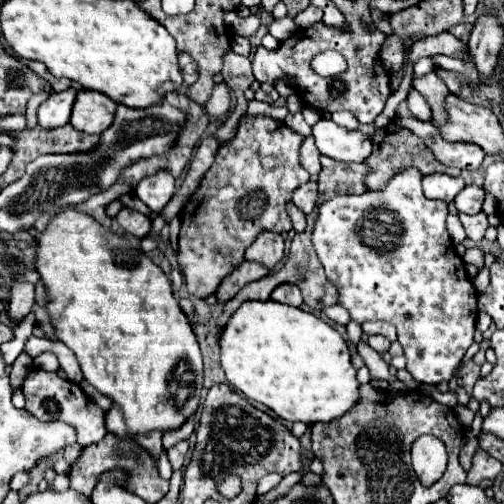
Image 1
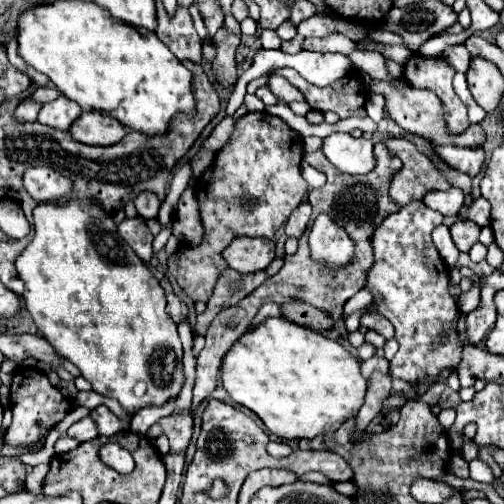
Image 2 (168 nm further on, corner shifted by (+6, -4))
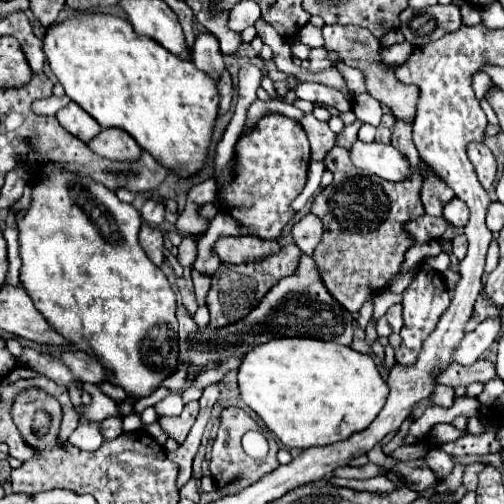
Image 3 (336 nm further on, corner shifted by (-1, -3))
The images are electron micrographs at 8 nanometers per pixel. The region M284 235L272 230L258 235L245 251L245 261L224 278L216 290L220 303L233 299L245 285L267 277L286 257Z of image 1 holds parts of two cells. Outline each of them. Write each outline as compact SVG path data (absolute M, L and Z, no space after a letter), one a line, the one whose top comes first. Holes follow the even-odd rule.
M272 230L261 233L246 249L245 261L257 262L274 270L274 267L286 257L284 240L283 234L273 233Z
M244 261L232 273L229 273L218 286L218 290L215 293L219 302L225 303L230 301L245 285L252 281L258 281L262 277L267 277L270 270L260 263Z

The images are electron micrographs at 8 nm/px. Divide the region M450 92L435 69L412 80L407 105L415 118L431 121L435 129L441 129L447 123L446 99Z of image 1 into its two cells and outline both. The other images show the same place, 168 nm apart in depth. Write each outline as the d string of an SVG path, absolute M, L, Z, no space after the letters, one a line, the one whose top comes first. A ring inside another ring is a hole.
M437 69L430 71L426 76L413 79L412 89L426 99L431 107L431 122L435 129L441 129L447 123L446 99L451 91L447 89L442 77L438 76Z
M413 89L409 90L407 103L409 110L415 118L422 121L431 121L431 107L428 105L426 99L422 97L422 94L418 94L418 91Z

